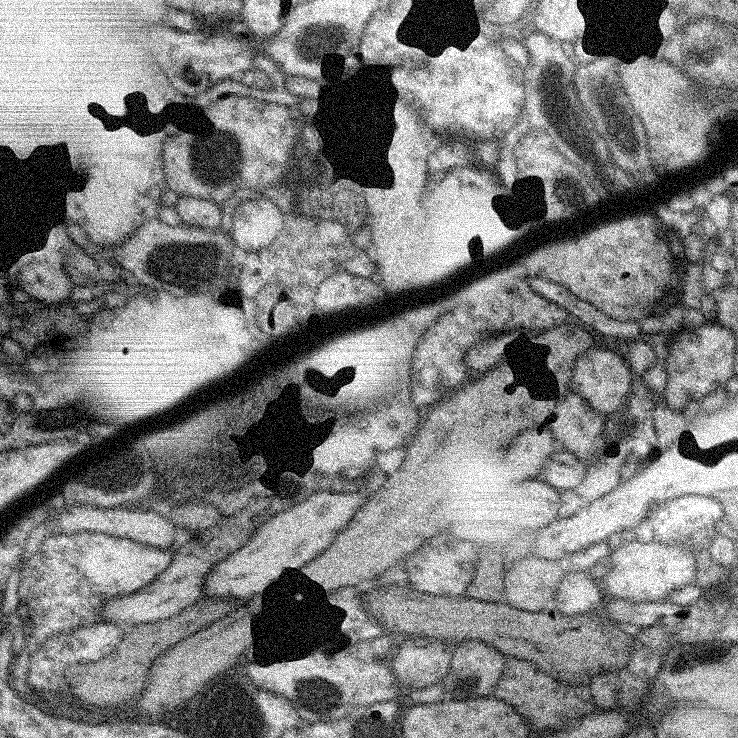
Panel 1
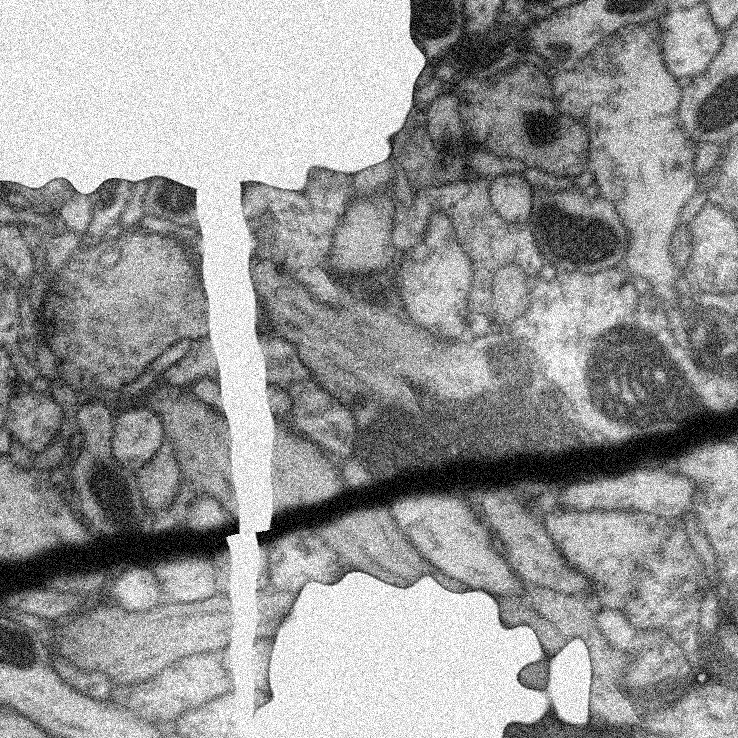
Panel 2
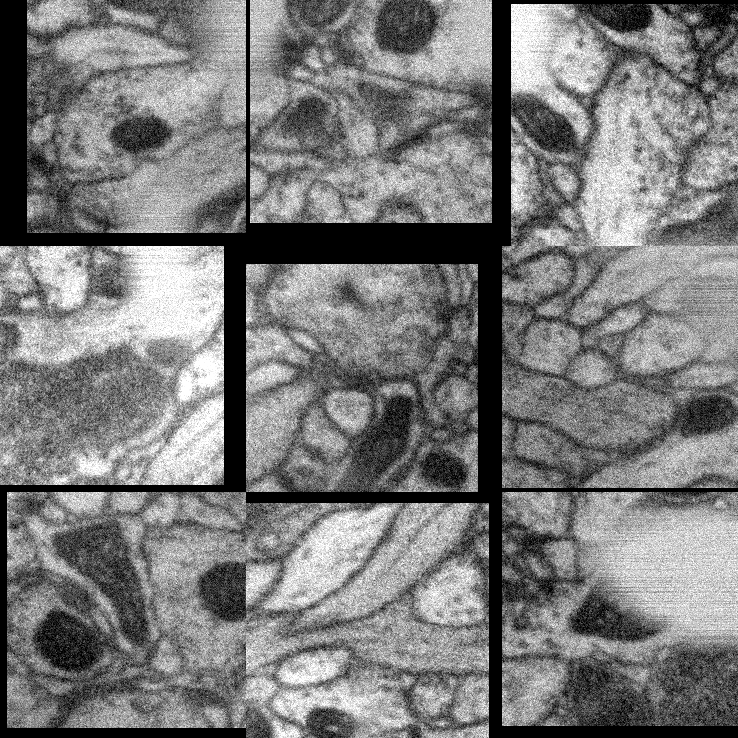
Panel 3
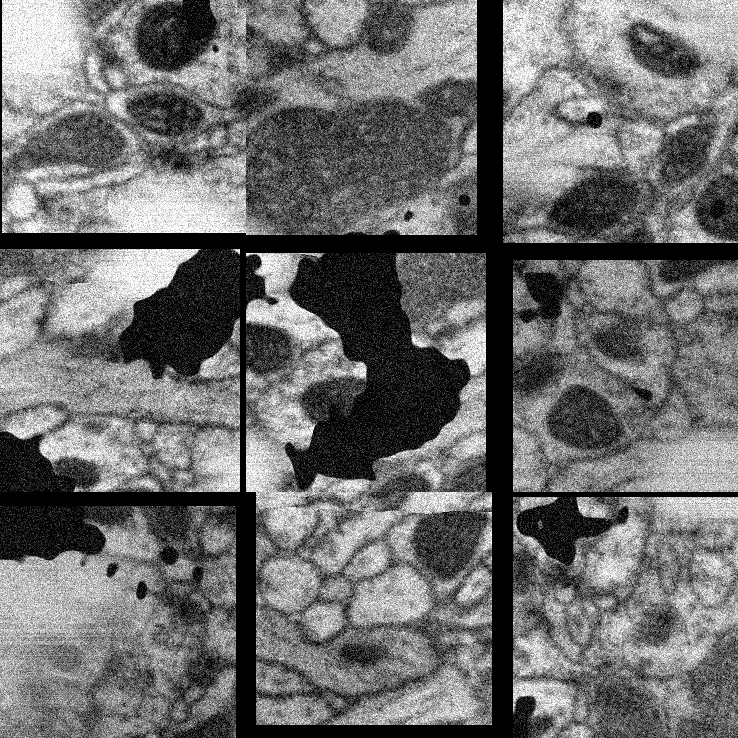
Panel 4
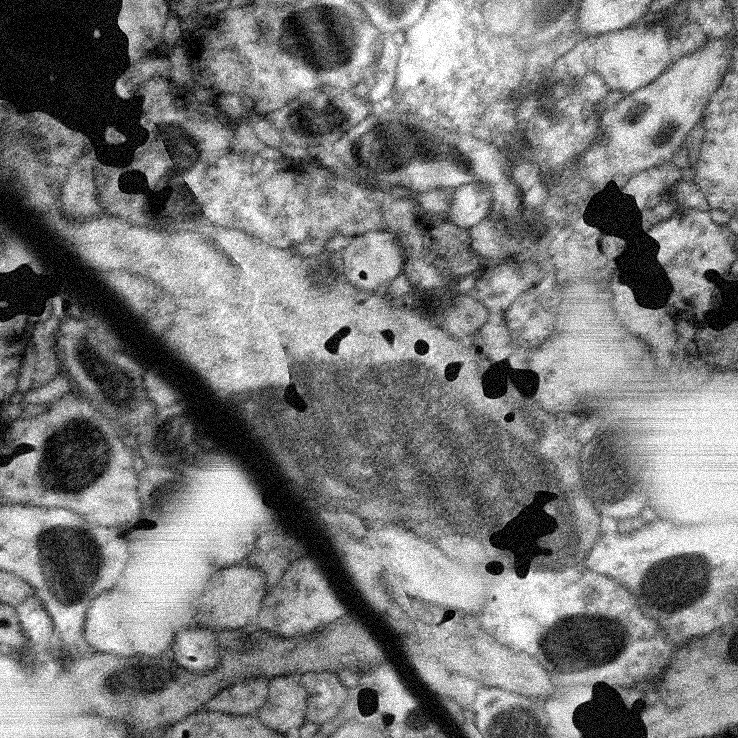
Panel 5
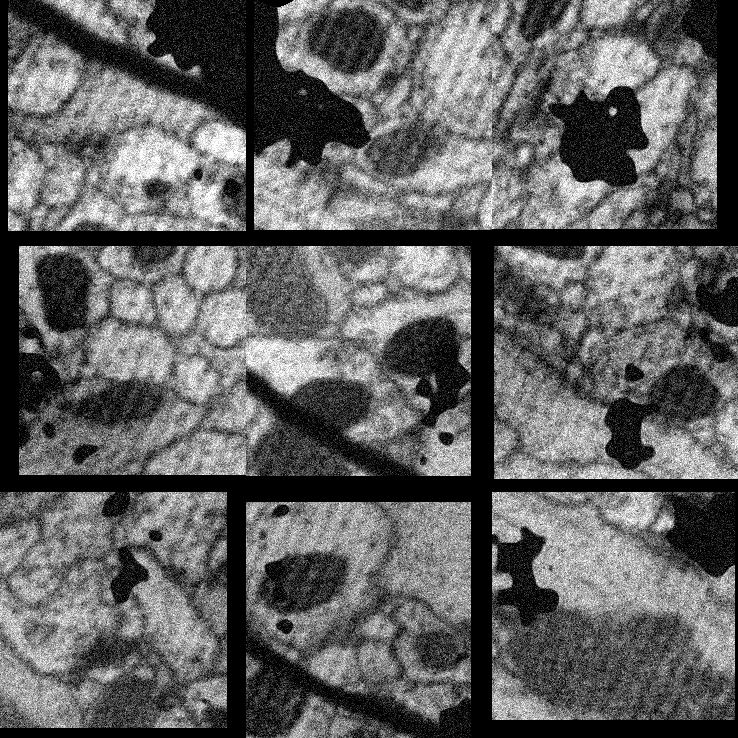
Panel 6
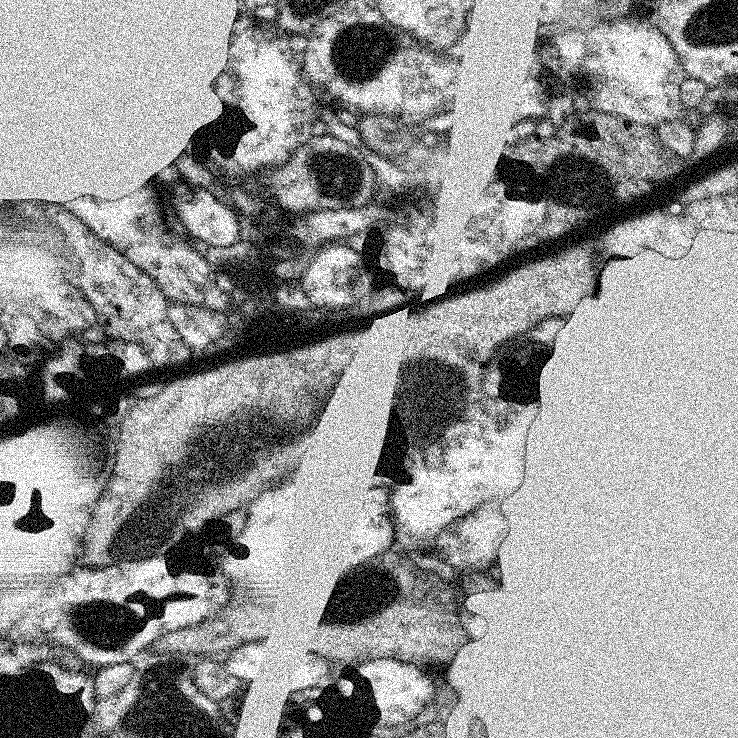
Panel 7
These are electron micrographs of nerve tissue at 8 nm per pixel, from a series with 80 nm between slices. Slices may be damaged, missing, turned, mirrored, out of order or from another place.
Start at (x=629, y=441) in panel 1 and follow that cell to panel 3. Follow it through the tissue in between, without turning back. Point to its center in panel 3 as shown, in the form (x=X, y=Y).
(x=353, y=484)

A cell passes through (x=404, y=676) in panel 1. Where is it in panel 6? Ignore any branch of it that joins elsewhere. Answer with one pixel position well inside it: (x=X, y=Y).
(x=64, y=180)

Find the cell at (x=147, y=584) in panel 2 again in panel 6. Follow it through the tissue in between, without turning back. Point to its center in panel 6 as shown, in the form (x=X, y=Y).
(x=194, y=378)

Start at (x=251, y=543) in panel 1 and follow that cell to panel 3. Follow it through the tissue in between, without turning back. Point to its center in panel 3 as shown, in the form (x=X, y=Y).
(x=338, y=544)

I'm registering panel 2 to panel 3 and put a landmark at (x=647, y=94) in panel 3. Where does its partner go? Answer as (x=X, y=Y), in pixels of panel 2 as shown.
(x=611, y=79)

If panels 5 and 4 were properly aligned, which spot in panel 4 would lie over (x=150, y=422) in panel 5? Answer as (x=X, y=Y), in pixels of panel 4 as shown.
(x=659, y=183)

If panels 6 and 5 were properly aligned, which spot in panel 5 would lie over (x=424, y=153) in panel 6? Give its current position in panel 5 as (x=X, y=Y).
(x=398, y=152)

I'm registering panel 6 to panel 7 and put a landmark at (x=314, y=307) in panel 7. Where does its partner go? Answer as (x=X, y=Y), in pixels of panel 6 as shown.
(x=648, y=526)

